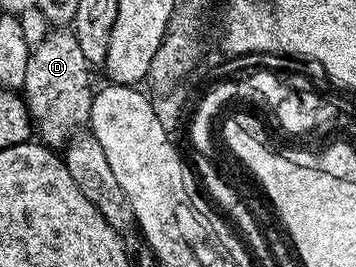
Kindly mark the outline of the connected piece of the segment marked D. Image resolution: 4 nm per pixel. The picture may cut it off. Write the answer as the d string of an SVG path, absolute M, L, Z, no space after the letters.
M56 27L36 47L33 48L28 58L26 71L22 75L24 89L22 96L28 113L33 119L33 126L39 140L48 148L60 149L67 146L77 133L81 132L87 125L90 117L90 107L93 105L94 84L90 72L91 65L78 44L78 39L73 30L66 27Z

